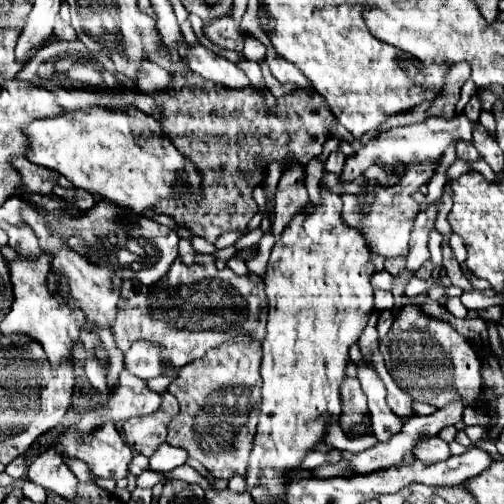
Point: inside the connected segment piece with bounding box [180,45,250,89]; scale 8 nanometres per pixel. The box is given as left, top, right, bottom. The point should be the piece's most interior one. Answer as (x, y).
(213, 67)

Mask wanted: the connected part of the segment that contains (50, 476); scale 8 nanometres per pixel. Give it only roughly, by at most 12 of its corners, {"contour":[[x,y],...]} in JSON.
{"contour":[[52,449],[34,459],[28,479],[66,501],[78,477]]}

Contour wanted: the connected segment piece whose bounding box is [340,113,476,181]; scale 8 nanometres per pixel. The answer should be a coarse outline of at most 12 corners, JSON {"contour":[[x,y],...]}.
{"contour":[[464,113],[380,131],[340,173],[354,181],[370,165],[434,163],[472,143]]}

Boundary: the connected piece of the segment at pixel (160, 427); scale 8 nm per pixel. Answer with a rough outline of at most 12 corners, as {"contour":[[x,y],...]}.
{"contour":[[164,393],[160,407],[124,427],[126,443],[138,443],[136,453],[150,457],[166,441],[168,425],[180,412],[174,395]]}

